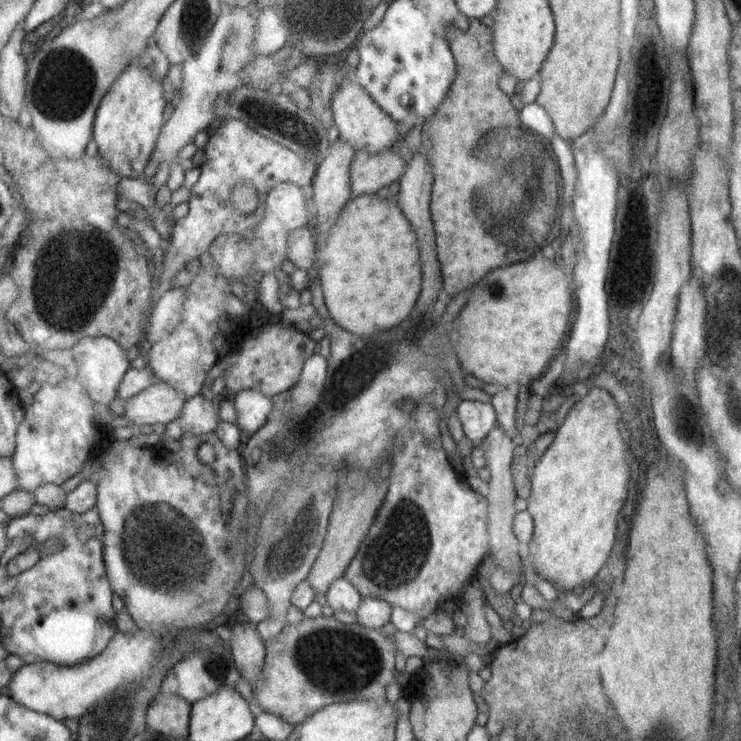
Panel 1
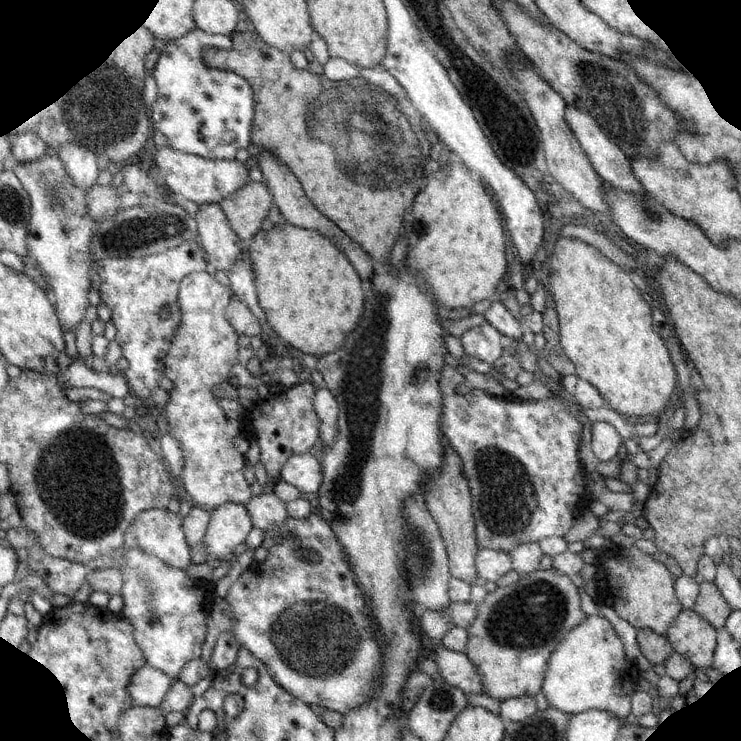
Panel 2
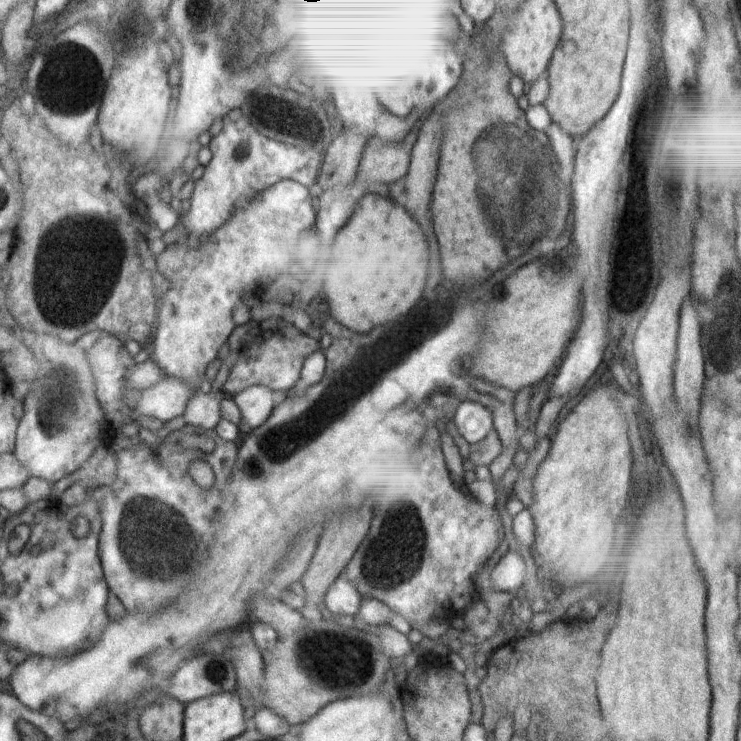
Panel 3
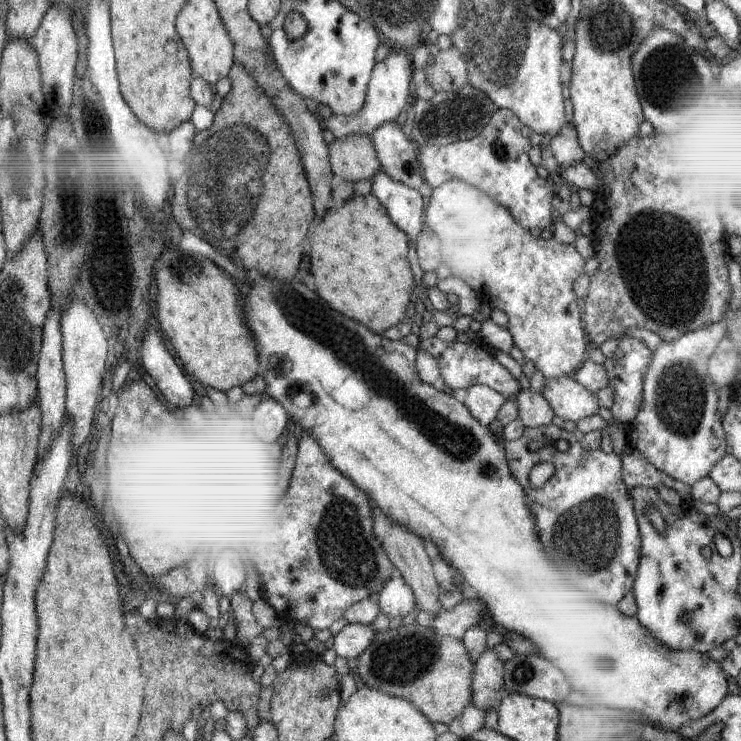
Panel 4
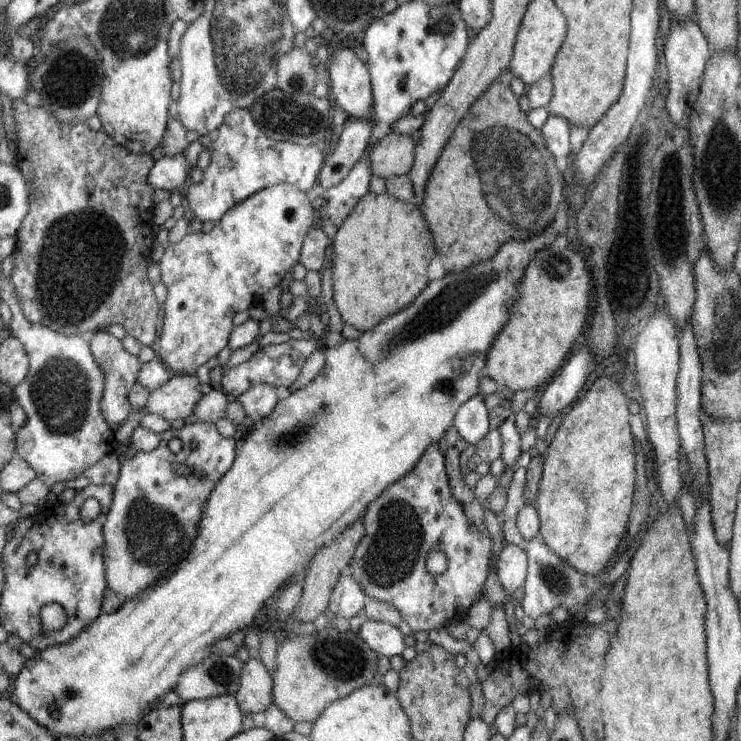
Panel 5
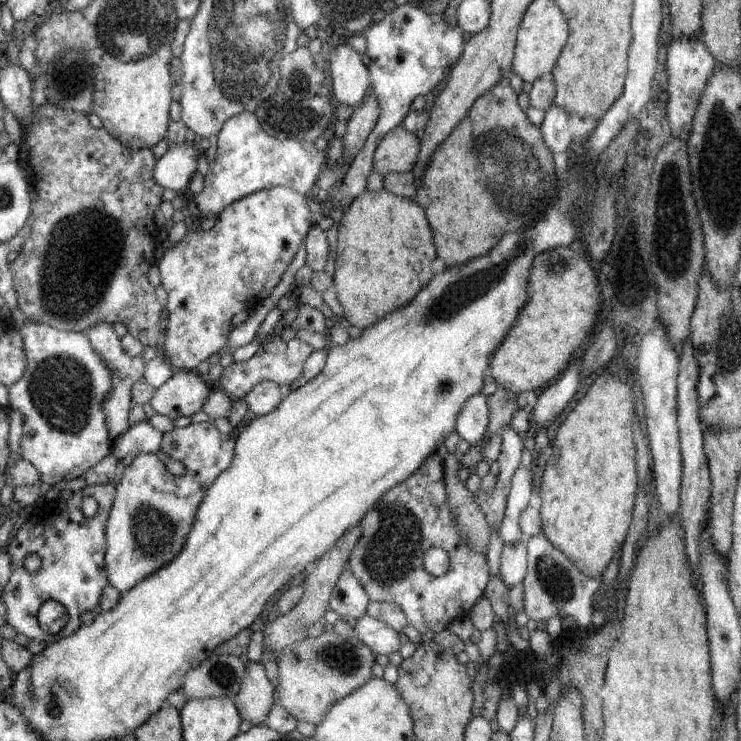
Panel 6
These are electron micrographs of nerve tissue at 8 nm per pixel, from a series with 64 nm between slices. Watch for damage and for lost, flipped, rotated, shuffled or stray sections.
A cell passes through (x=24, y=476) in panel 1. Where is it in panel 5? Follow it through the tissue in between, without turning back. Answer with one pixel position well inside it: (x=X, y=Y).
(x=65, y=432)

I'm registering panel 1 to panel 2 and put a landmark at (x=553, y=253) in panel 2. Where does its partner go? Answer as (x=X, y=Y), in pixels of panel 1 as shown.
(x=586, y=394)

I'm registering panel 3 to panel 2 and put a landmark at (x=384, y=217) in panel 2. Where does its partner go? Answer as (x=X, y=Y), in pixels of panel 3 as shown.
(x=479, y=261)

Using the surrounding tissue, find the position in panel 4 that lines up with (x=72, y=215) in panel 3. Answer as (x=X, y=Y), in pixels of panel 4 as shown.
(x=668, y=215)

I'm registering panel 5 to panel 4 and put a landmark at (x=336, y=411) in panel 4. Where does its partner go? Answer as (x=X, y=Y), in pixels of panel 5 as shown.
(x=404, y=411)

